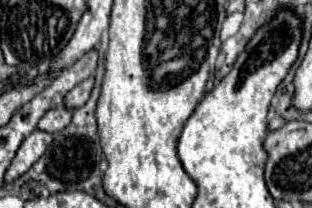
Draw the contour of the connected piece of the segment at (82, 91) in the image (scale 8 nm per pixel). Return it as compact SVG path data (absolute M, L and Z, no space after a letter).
M89 77L89 79L85 79L83 83L75 85L75 87L65 95L63 105L65 105L67 109L71 109L71 111L77 109L77 107L83 107L83 105L87 103L89 95L91 95L91 89L93 89L93 79Z

